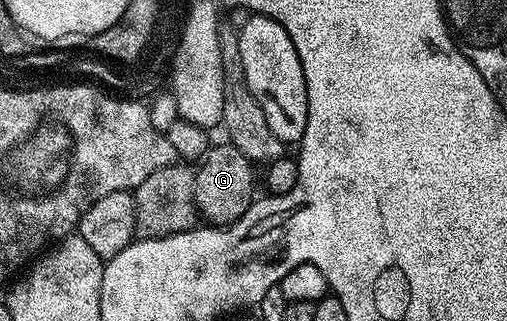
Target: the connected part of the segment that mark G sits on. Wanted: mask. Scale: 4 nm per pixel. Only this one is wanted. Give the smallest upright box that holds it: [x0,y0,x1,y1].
[195,142,256,226]

